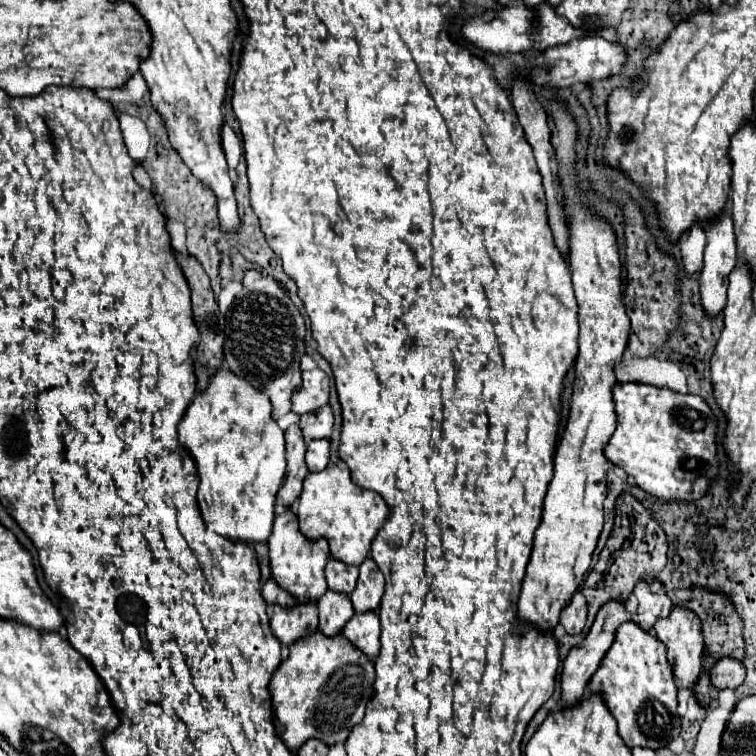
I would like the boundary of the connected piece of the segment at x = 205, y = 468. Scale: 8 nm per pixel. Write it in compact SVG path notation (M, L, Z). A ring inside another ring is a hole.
M219 368L209 376L207 388L195 392L177 434L197 466L197 502L205 526L229 540L265 542L271 536L275 498L285 476L285 438L271 418L267 394Z

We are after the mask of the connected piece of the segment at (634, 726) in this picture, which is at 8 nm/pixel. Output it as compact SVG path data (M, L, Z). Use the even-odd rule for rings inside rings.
M623 622L615 630L615 640L603 656L599 670L589 680L583 698L589 698L591 694L599 694L603 698L605 706L617 720L619 736L629 748L647 746L659 750L681 732L677 688L673 682L673 670L667 662L665 646L633 622Z

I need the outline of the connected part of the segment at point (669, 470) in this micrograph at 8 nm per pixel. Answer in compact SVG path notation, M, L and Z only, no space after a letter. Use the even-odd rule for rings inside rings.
M617 382L613 386L613 402L617 428L603 448L607 460L623 468L651 496L665 500L701 498L709 480L717 474L717 420L705 400L651 384Z

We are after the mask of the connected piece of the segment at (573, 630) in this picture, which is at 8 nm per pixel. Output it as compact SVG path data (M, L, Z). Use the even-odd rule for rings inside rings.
M581 592L573 594L571 604L561 614L561 624L567 630L567 634L579 634L587 620L587 600Z

